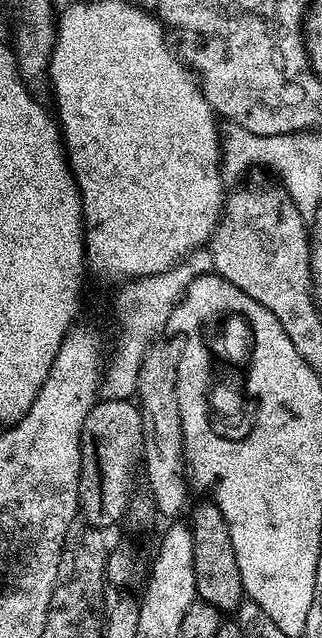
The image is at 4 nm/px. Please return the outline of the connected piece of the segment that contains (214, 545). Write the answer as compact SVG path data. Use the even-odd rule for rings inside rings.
M205 502L192 516L190 524L190 574L192 584L196 587L195 595L210 602L221 614L235 613L246 599L242 586L242 574L238 570L238 558L234 558L234 542L230 530L216 509L216 505Z

